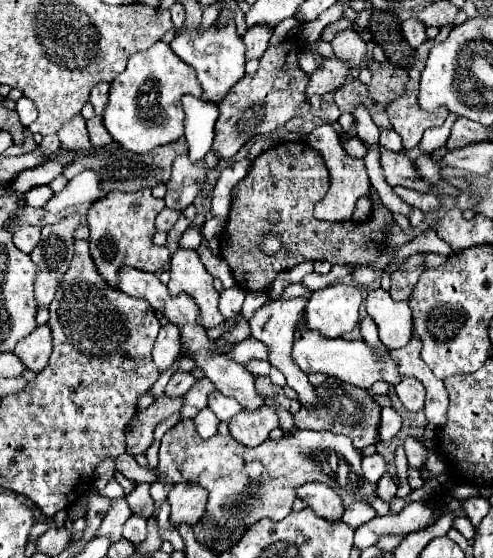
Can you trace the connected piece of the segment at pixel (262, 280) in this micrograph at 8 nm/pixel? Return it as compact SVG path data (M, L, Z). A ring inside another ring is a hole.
M280 142L252 162L250 172L232 190L230 216L220 234L220 254L230 264L238 288L246 292L266 292L278 272L294 268L300 262L326 260L332 266L364 266L372 264L374 258L384 252L390 226L394 224L392 212L378 206L366 222L348 220L334 224L316 220L312 216L314 204L324 198L329 188L328 168L322 156L306 142ZM270 210L280 214L278 224L266 220ZM262 234L276 234L282 240L282 248L272 256L264 254L260 250Z

